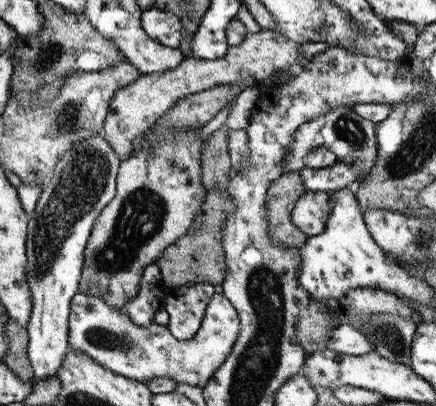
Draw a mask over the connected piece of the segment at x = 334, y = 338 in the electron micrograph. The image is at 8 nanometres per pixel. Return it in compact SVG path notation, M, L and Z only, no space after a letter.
M346 322L331 332L327 340L327 349L355 356L365 355L373 350L367 337Z

